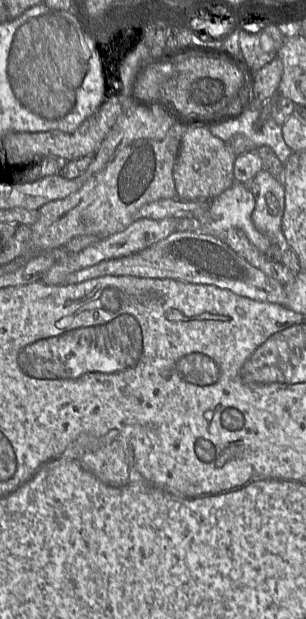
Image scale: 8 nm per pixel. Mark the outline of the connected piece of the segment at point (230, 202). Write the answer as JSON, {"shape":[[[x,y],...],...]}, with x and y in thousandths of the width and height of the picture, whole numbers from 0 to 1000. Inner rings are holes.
{"shape":[[[768,292],[752,304],[683,325],[670,376],[716,378],[748,368],[781,368],[846,405],[866,409],[886,391],[827,363],[820,347],[833,331],[837,323],[810,302]]]}

